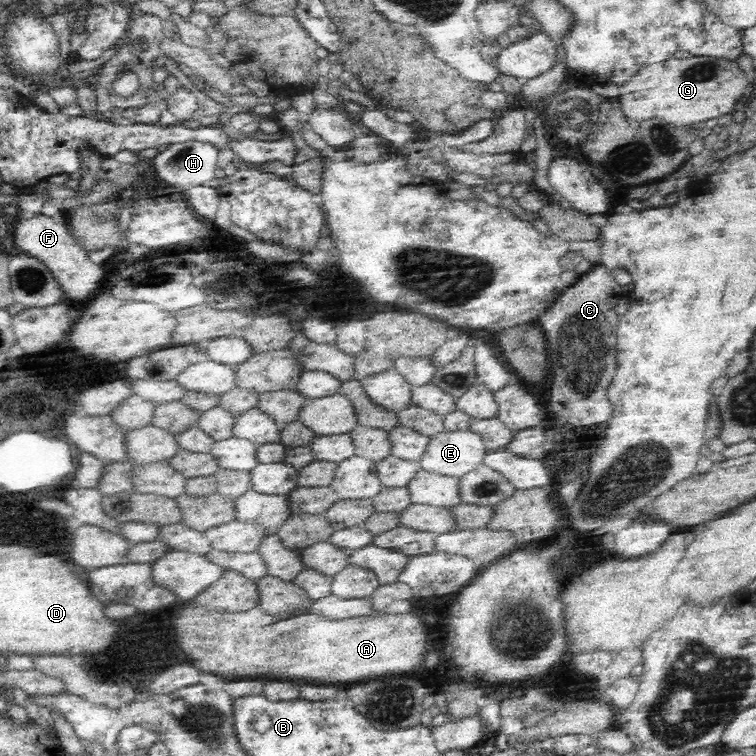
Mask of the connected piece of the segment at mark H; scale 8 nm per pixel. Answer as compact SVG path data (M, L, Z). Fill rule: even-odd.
M188 140L188 142L180 142L165 146L160 152L150 160L160 179L165 180L170 186L181 189L183 193L184 186L194 188L196 186L208 185L209 181L218 175L218 167L216 166L217 158L220 150L210 142L199 142L199 140Z

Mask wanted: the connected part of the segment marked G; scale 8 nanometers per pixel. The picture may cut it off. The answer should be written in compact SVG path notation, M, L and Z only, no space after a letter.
M690 55L641 68L630 80L618 85L620 94L616 101L622 114L631 121L654 118L674 126L694 126L740 108L744 94L749 90L748 84L745 72L736 62Z

